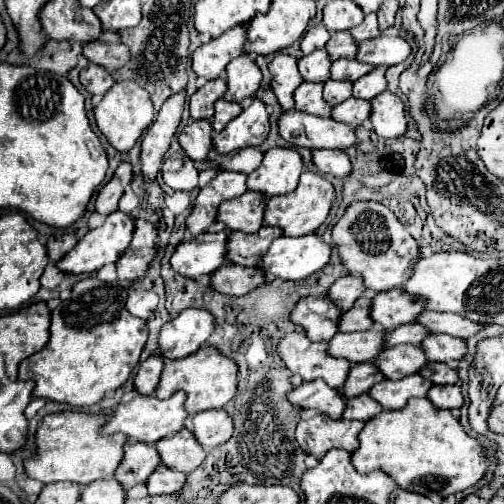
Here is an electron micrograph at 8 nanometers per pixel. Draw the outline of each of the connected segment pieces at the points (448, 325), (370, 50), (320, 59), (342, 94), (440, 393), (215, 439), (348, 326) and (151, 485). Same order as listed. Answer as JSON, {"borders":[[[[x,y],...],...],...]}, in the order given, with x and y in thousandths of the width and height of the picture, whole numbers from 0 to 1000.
{"borders":[[[[841,619],[841,623],[833,623],[833,631],[825,639],[837,643],[849,659],[861,659],[861,663],[877,659],[877,663],[893,663],[893,667],[905,667],[917,675],[925,675],[952,651],[948,643],[933,639],[921,627],[885,623],[885,619]]],[[[750,71],[710,87],[710,123],[730,123],[738,131],[782,131],[810,115],[813,91],[794,71]]],[[[627,99],[591,119],[591,139],[607,163],[647,163],[655,139],[655,115],[647,99]]],[[[655,159],[643,167],[643,202],[651,202],[655,210],[667,210],[671,202],[683,202],[687,194],[694,194],[694,171],[698,163],[667,163]]],[[[885,762],[885,766],[857,766],[845,782],[845,790],[869,806],[869,810],[913,810],[921,802],[921,790],[917,790],[917,778],[913,778],[913,766],[909,762]]],[[[409,813],[385,825],[385,865],[405,893],[417,893],[433,881],[456,873],[464,845],[460,829],[444,813]]],[[[710,591],[690,619],[679,619],[671,635],[671,659],[718,659],[734,655],[742,639],[734,639],[734,595]]],[[[313,921],[310,933],[298,940],[298,948],[290,952],[290,968],[298,984],[310,980],[349,980],[369,956],[369,940],[349,937],[325,921]]]]}

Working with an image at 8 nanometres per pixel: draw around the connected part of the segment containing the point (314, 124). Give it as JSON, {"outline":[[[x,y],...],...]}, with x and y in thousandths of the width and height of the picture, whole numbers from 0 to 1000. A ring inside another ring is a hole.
{"outline":[[[591,218],[560,222],[552,234],[552,266],[595,294],[694,294],[706,282],[706,266],[694,250],[663,242],[659,234],[599,226]]]}

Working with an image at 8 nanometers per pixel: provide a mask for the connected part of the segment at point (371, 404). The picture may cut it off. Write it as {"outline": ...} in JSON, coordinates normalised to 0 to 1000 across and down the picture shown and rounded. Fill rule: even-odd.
{"outline":[[[714,782],[706,790],[687,790],[687,810],[679,817],[679,829],[726,837],[750,817],[758,817],[758,806],[750,806],[750,798],[742,798],[730,782]]]}

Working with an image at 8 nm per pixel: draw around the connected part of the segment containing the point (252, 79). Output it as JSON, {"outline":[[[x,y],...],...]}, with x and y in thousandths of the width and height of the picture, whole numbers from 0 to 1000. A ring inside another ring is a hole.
{"outline":[[[472,111],[448,131],[452,147],[452,179],[444,194],[452,202],[480,202],[484,194],[496,194],[508,187],[520,147],[508,123],[496,111]]]}

